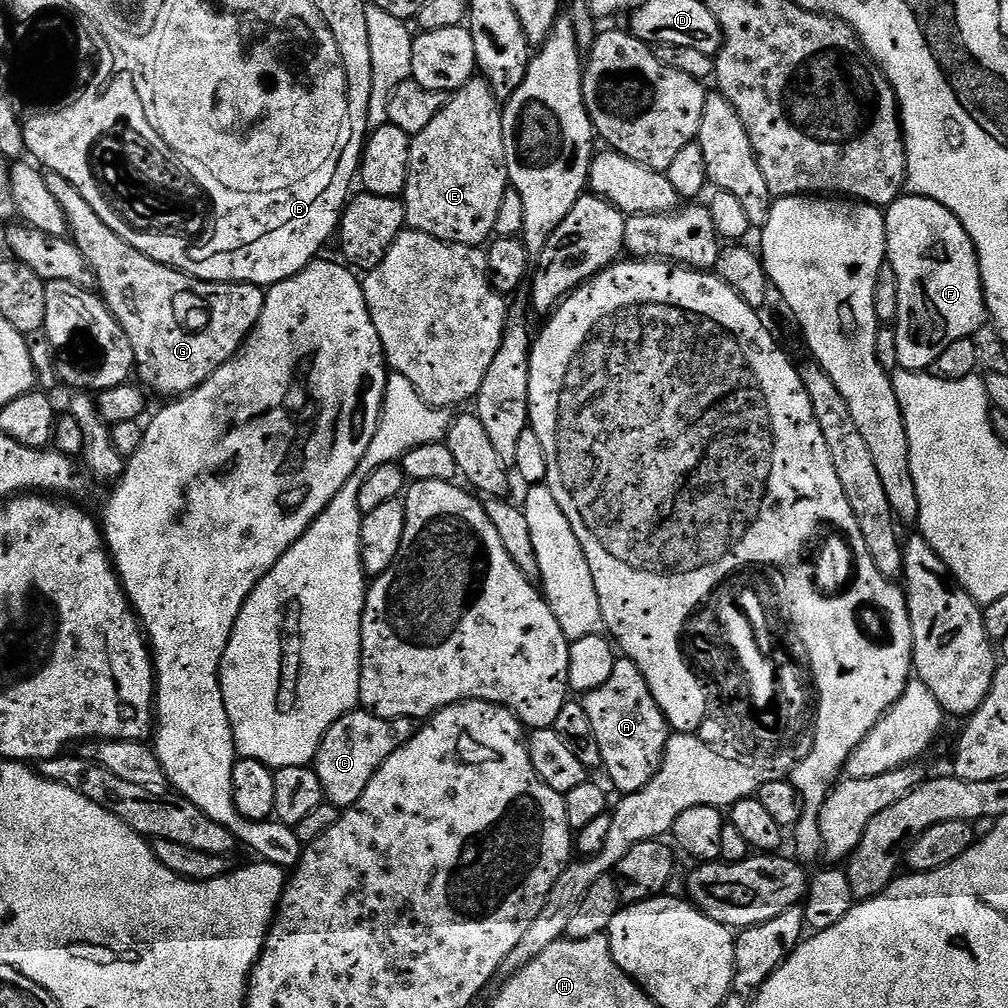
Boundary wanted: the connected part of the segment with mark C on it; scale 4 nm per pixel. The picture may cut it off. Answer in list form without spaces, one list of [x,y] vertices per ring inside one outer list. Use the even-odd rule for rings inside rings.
[[[363,710],[348,712],[338,718],[338,722],[334,722],[330,730],[326,730],[314,761],[318,782],[322,782],[325,801],[341,810],[358,802],[366,786],[370,786],[370,778],[378,774],[380,767],[386,762],[386,758],[394,754],[394,750],[410,742],[417,727],[417,721],[410,718],[387,720]]]

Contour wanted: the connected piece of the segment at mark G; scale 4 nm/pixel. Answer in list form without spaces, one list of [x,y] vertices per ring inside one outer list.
[[[45,171],[46,186],[50,186],[50,194],[58,202],[58,206],[66,214],[68,230],[73,244],[82,250],[86,262],[96,275],[96,288],[113,318],[126,330],[126,338],[130,338],[130,346],[134,346],[136,355],[135,371],[138,380],[145,389],[157,392],[164,398],[179,398],[194,391],[199,384],[205,384],[210,377],[240,351],[252,329],[260,320],[264,309],[265,289],[258,284],[219,284],[209,280],[199,280],[187,276],[176,268],[162,266],[146,254],[134,250],[130,242],[118,238],[98,214],[94,214],[90,202],[78,194],[78,190],[62,174]]]

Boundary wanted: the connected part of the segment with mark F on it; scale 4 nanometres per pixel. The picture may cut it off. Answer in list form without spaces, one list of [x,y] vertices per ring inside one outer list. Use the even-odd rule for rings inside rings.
[[[901,194],[884,212],[886,238],[888,239],[887,263],[897,270],[916,268],[916,304],[908,308],[902,302],[894,321],[897,329],[908,328],[908,340],[904,334],[898,335],[898,365],[906,365],[907,371],[927,373],[934,362],[951,344],[959,340],[975,337],[988,316],[988,304],[984,300],[984,283],[980,273],[980,262],[976,259],[976,247],[966,234],[962,222],[946,206],[925,196]]]

